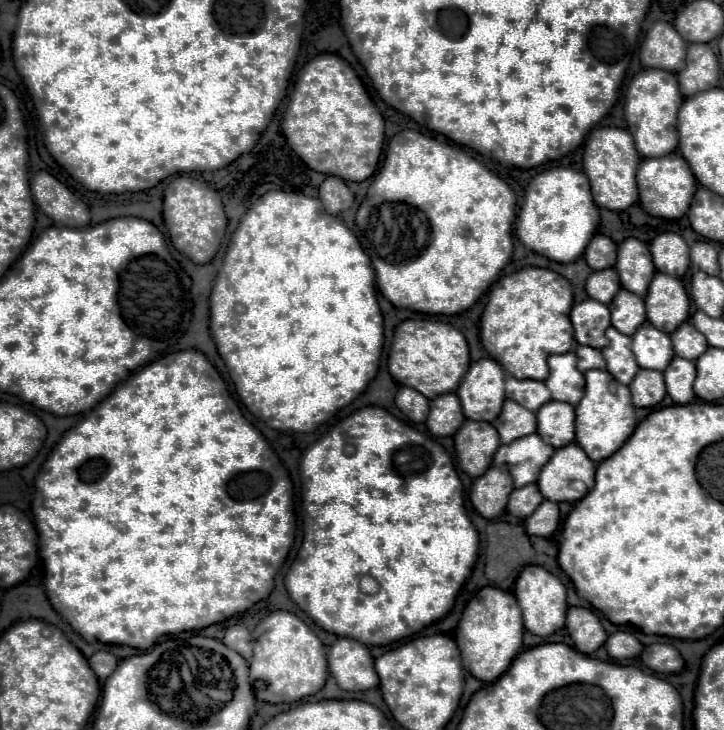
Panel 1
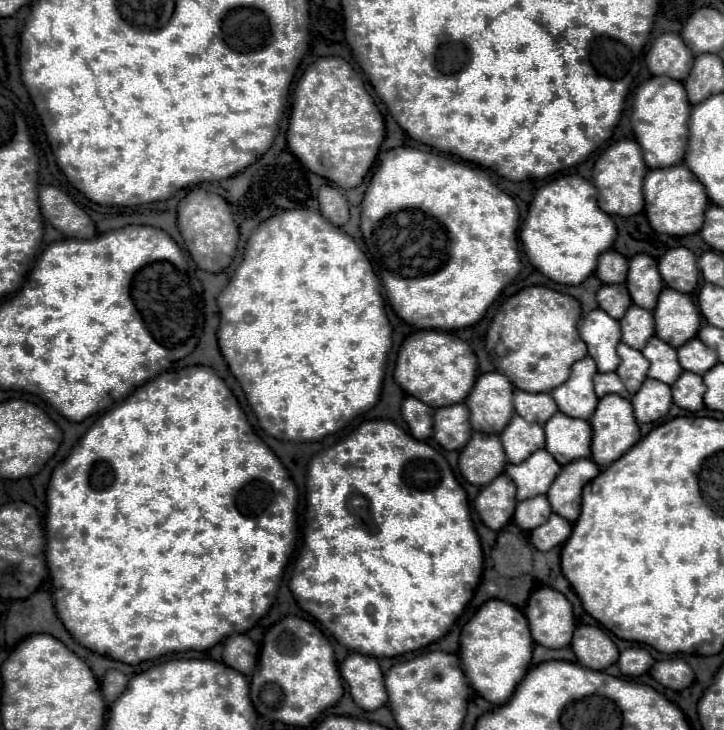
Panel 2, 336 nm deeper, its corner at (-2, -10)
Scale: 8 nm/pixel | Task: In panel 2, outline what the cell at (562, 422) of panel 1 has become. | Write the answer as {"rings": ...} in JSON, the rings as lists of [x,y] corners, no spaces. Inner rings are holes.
{"rings":[[[556,412],[546,424],[546,450],[554,460],[564,466],[574,458],[590,456],[590,424],[580,418],[570,418],[562,412]]]}

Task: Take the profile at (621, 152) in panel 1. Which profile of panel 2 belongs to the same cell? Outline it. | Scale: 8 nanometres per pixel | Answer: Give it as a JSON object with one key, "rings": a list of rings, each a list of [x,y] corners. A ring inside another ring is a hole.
{"rings":[[[618,140],[612,144],[604,154],[598,156],[592,168],[592,182],[598,188],[598,206],[606,214],[618,216],[634,216],[642,212],[644,198],[642,198],[642,178],[646,174],[646,164],[642,162],[642,150],[634,140]]]}

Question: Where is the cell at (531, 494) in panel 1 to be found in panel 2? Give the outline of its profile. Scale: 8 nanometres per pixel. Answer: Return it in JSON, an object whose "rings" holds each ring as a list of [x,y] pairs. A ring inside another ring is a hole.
{"rings":[[[536,496],[536,498],[530,498],[530,500],[518,502],[516,512],[514,512],[514,522],[522,530],[534,530],[542,522],[546,522],[546,518],[550,514],[552,514],[552,508],[550,508],[546,496]]]}

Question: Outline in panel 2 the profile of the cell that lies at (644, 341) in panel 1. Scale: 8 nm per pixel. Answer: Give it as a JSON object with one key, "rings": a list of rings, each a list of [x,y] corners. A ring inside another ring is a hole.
{"rings":[[[652,336],[644,346],[642,354],[650,362],[650,370],[648,370],[650,378],[660,380],[664,384],[674,384],[678,374],[682,374],[682,366],[676,358],[676,350],[670,344],[662,342],[660,338]]]}

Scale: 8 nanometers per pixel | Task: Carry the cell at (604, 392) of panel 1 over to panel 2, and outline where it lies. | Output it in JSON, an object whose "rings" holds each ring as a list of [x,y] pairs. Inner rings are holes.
{"rings":[[[606,394],[598,400],[596,412],[590,420],[592,424],[592,460],[598,466],[608,466],[614,460],[618,460],[626,450],[630,450],[638,440],[640,440],[640,428],[632,412],[632,404],[628,398],[622,398],[618,394]]]}

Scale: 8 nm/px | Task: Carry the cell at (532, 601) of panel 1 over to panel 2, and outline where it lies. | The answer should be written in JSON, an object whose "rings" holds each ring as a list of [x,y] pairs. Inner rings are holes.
{"rings":[[[538,588],[530,594],[526,618],[532,638],[546,648],[564,648],[572,642],[574,614],[568,598],[554,588]]]}

